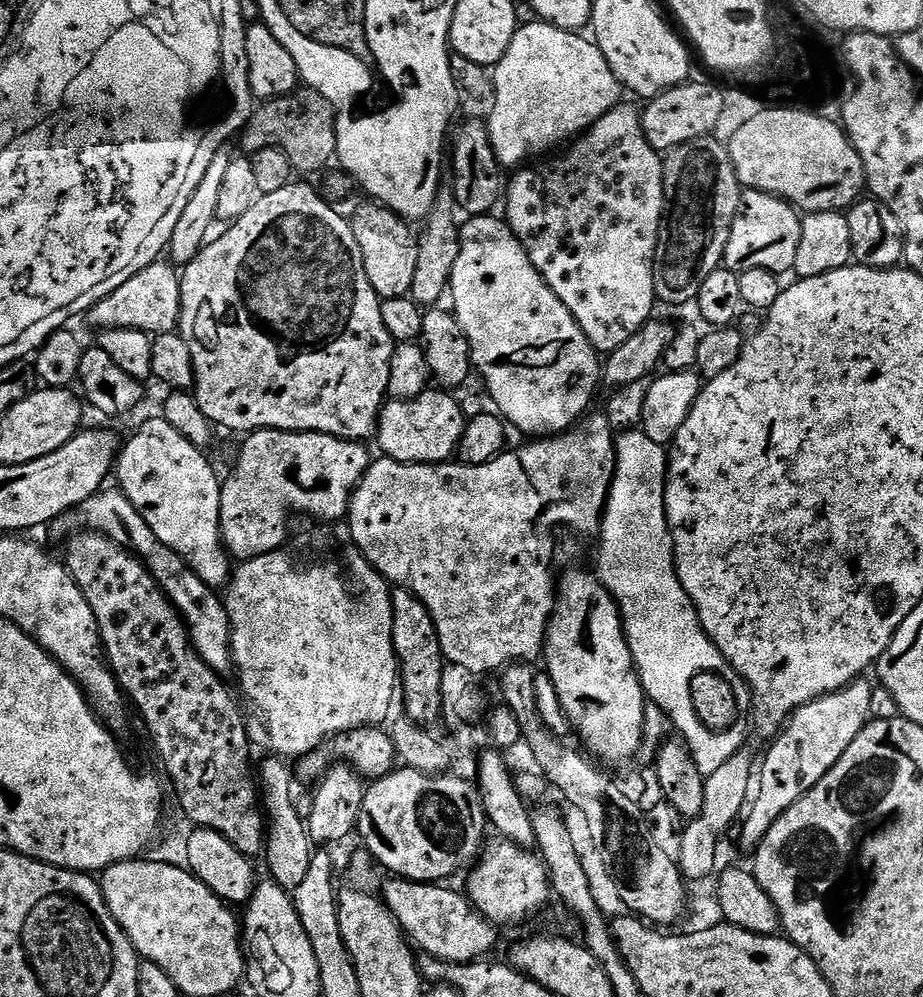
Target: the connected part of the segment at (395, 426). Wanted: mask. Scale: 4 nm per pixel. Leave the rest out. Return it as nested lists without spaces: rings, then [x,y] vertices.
[[[429,390],[413,400],[389,399],[380,410],[380,420],[376,424],[374,437],[375,443],[380,443],[380,448],[384,451],[381,453],[387,459],[403,464],[443,464],[451,461],[457,455],[466,423],[466,415],[464,416],[459,402],[452,396],[455,395],[448,390]]]

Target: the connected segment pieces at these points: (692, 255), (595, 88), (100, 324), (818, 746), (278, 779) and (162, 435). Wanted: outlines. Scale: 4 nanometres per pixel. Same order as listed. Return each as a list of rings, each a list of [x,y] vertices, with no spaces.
[[[715,135],[703,136],[702,138],[694,138],[690,142],[686,142],[677,148],[669,148],[664,161],[664,213],[660,219],[660,229],[658,230],[658,242],[656,243],[656,257],[652,263],[652,273],[654,274],[654,290],[656,291],[657,301],[663,304],[688,304],[691,305],[695,301],[698,290],[702,290],[702,282],[706,282],[706,278],[710,278],[710,274],[714,274],[714,270],[721,267],[724,262],[724,251],[728,245],[730,238],[730,230],[734,218],[740,212],[742,203],[742,185],[738,174],[734,170],[734,162],[728,153],[727,143],[722,139],[716,140]]]
[[[537,22],[530,25],[519,25],[517,27],[514,38],[510,42],[510,46],[506,50],[506,54],[502,54],[502,58],[494,65],[494,71],[491,73],[492,90],[494,95],[491,97],[492,113],[486,117],[486,125],[489,132],[489,140],[496,152],[497,162],[501,169],[516,170],[521,166],[527,165],[531,156],[540,156],[543,152],[551,150],[555,144],[560,144],[563,140],[571,141],[573,138],[579,137],[588,131],[588,127],[594,122],[598,122],[598,118],[602,118],[602,114],[606,114],[616,104],[621,103],[622,85],[619,78],[614,74],[614,70],[610,70],[610,66],[606,62],[606,58],[602,54],[602,50],[587,35],[581,34],[576,30],[559,28],[547,22]]]
[[[168,262],[152,264],[98,301],[87,311],[86,319],[95,330],[133,328],[149,334],[176,332],[180,322],[180,272]]]
[[[857,678],[836,692],[827,692],[816,700],[806,702],[788,717],[778,735],[769,743],[773,744],[769,746],[768,753],[764,756],[764,765],[759,765],[758,783],[742,816],[742,823],[744,822],[740,828],[742,851],[748,854],[755,853],[770,826],[774,826],[774,822],[778,822],[783,812],[790,810],[794,802],[803,798],[835,766],[838,758],[846,754],[850,742],[854,742],[854,738],[858,738],[860,731],[867,726],[872,716],[870,698],[873,685],[867,684],[866,681],[867,679]]]
[[[273,757],[274,758],[266,759],[261,764],[260,768],[258,766],[258,790],[261,797],[261,805],[266,817],[264,859],[266,858],[271,881],[274,881],[286,891],[291,892],[303,881],[303,877],[309,870],[314,850],[308,836],[307,823],[301,812],[299,814],[292,796],[292,776],[294,780],[293,769],[291,772],[287,766],[289,763],[283,757]]]
[[[163,418],[148,420],[129,440],[123,441],[114,465],[115,479],[120,479],[119,491],[146,518],[146,526],[158,534],[158,542],[170,546],[174,554],[178,554],[206,582],[211,588],[220,590],[230,579],[230,557],[220,538],[220,485],[221,477],[216,477],[210,461],[204,457],[205,453],[194,442],[187,440],[170,422]]]

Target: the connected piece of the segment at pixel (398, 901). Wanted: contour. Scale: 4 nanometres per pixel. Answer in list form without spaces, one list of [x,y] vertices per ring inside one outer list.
[[[388,878],[382,899],[400,923],[404,935],[421,953],[447,960],[449,964],[467,964],[487,957],[496,944],[497,925],[489,921],[463,891],[444,887],[448,886],[423,880]]]

